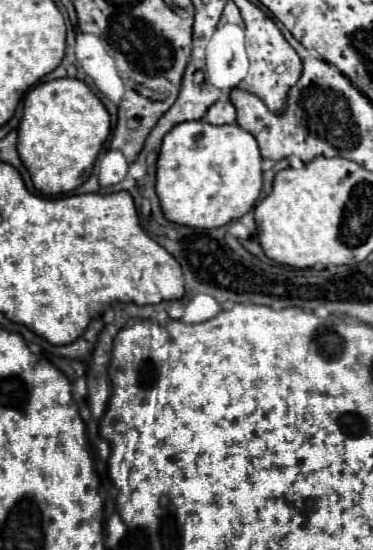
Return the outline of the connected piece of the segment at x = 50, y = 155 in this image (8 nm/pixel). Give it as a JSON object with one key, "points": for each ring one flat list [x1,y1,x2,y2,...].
{"points":[[53,79,33,87,23,99,19,157,33,185,45,195,75,191,93,171,93,163,111,131,109,113,99,97,79,79]]}

